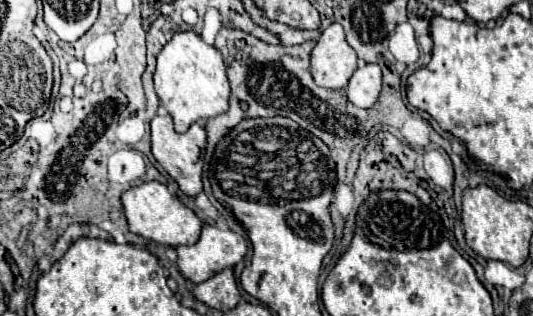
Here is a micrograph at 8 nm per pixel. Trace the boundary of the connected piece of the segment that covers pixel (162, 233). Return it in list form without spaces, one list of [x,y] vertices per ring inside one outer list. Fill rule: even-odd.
[[[144,182],[140,186],[128,188],[122,194],[122,206],[128,218],[130,232],[140,234],[148,240],[166,246],[182,246],[182,244],[196,244],[200,238],[202,230],[200,218],[190,208],[186,208],[176,196],[172,196],[160,182]]]

